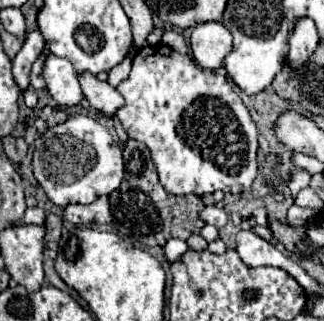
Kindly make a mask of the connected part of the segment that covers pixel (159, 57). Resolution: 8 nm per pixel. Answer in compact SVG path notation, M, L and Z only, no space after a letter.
M148 45L142 47L134 61L126 81L118 87L124 97L124 107L116 111L128 137L144 143L150 149L152 161L156 165L160 185L174 195L194 193L202 197L204 193L214 193L216 189L232 195L248 193L256 179L256 125L242 103L242 99L232 91L224 75L202 69L188 55L180 55L166 45Z

